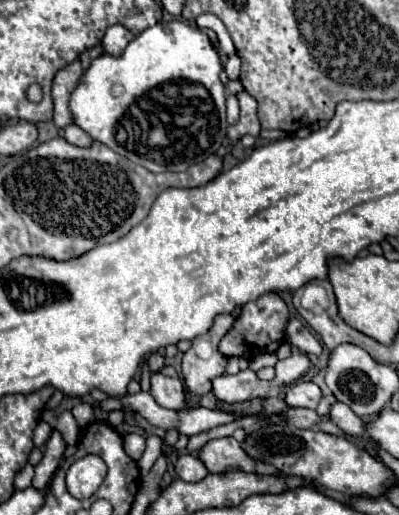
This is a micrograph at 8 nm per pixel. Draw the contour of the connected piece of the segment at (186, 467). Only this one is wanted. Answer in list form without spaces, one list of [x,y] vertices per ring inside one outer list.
[[[194,454],[180,456],[174,470],[176,470],[176,476],[186,480],[186,482],[200,482],[200,480],[204,480],[208,476],[206,466],[202,466],[202,460],[198,456],[194,456]]]

